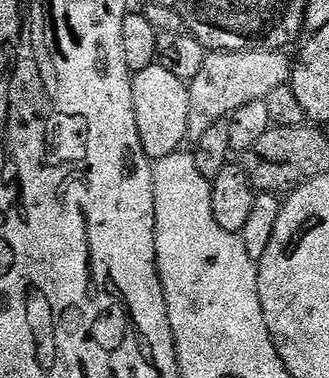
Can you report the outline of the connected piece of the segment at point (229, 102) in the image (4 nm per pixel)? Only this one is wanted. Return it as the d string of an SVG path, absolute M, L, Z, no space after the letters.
M265 45L245 49L218 49L207 54L204 69L189 80L190 129L195 136L202 135L213 123L223 122L248 101L269 100L273 91L289 84L292 79L292 59L285 50L269 51Z

